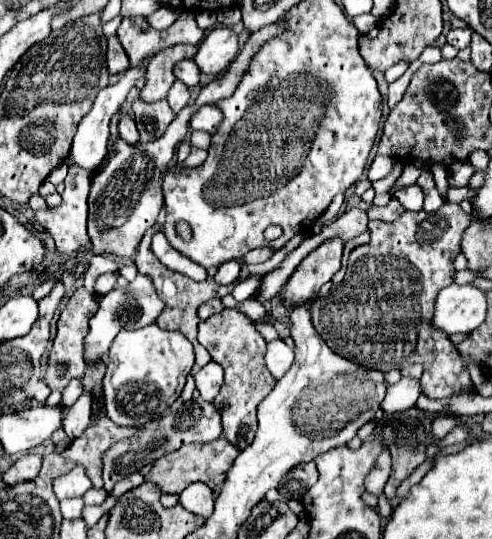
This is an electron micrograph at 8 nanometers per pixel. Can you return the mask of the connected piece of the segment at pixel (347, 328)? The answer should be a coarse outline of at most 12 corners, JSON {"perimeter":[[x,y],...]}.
{"perimeter":[[452,202],[370,220],[312,304],[338,356],[420,362],[422,392],[472,384],[430,320],[470,216]]}

